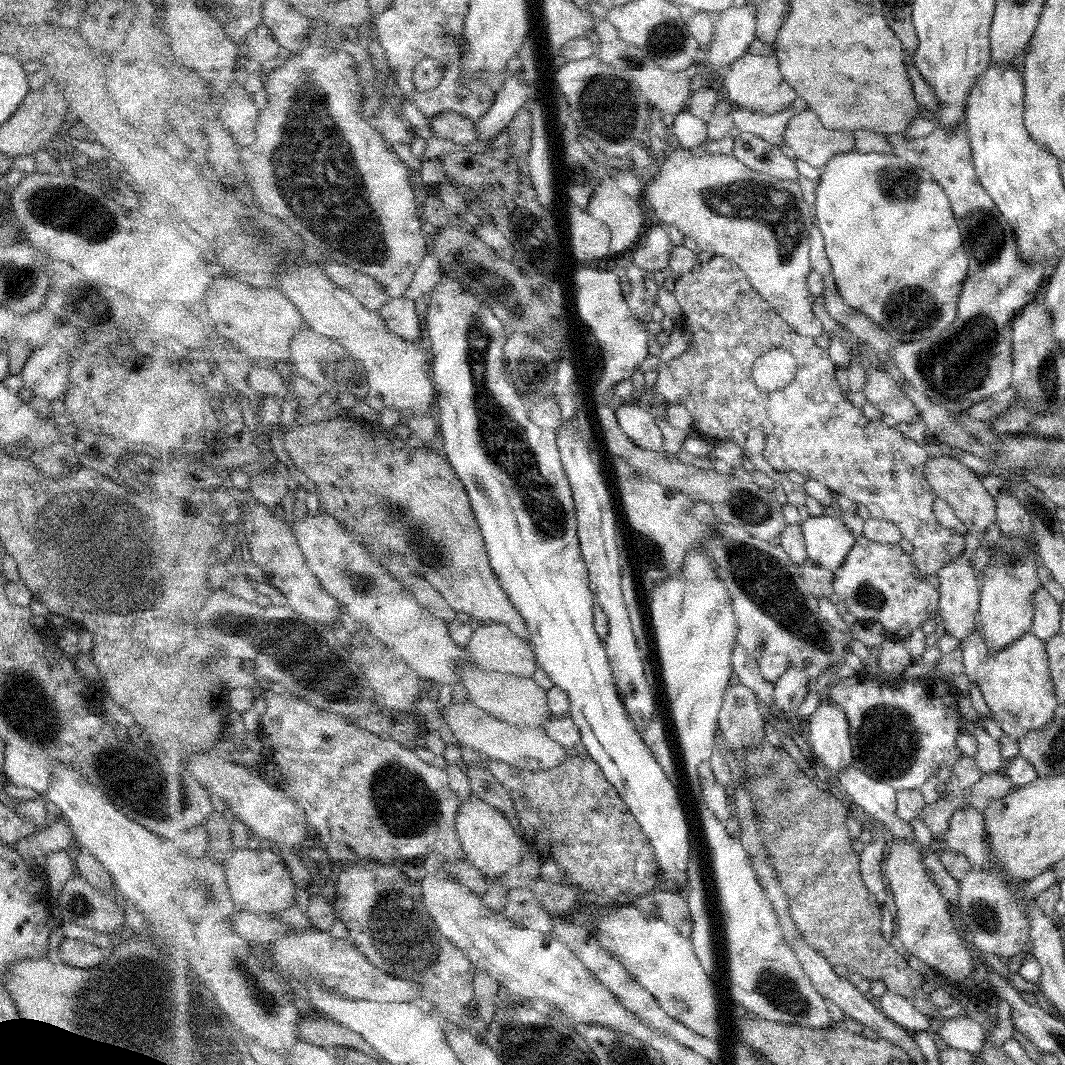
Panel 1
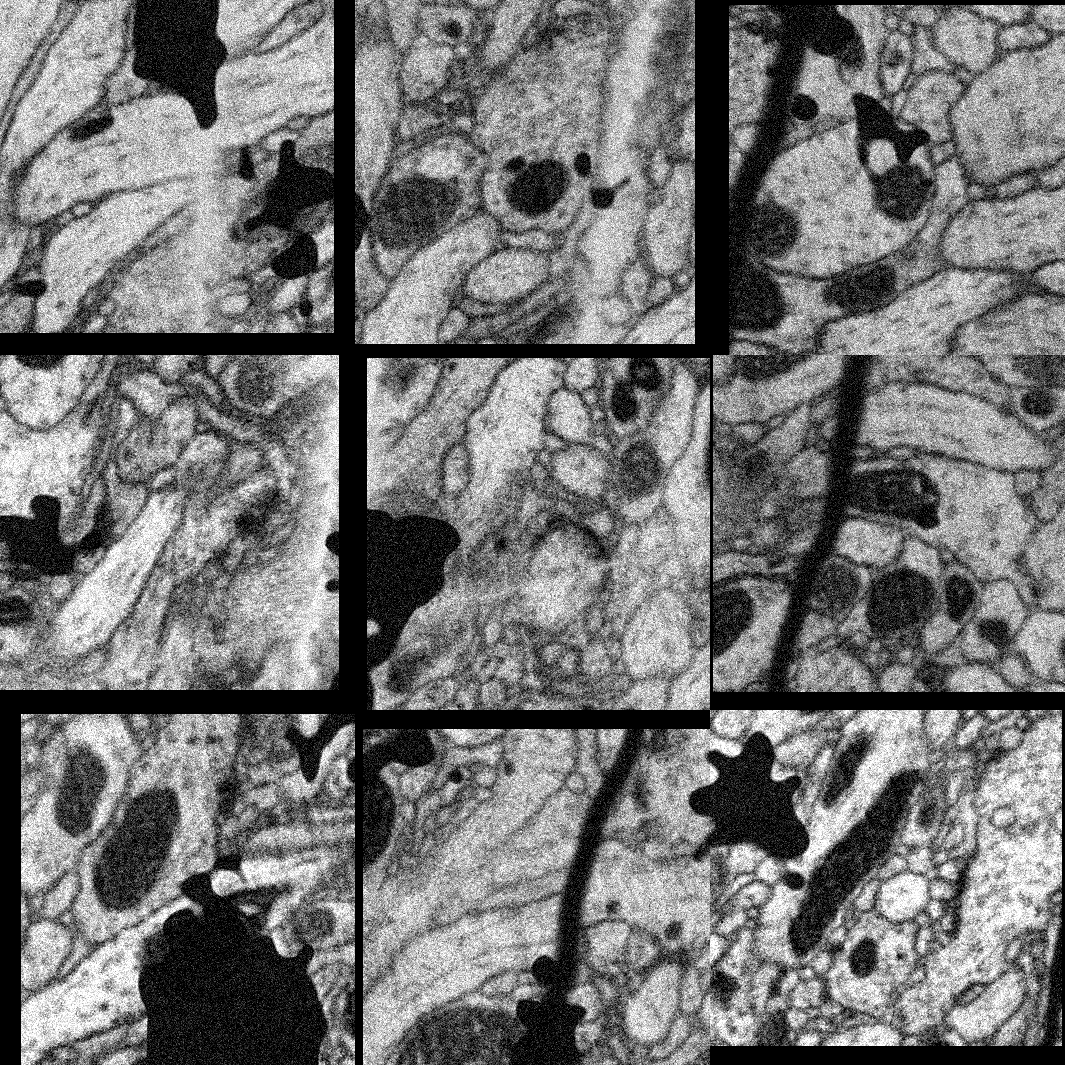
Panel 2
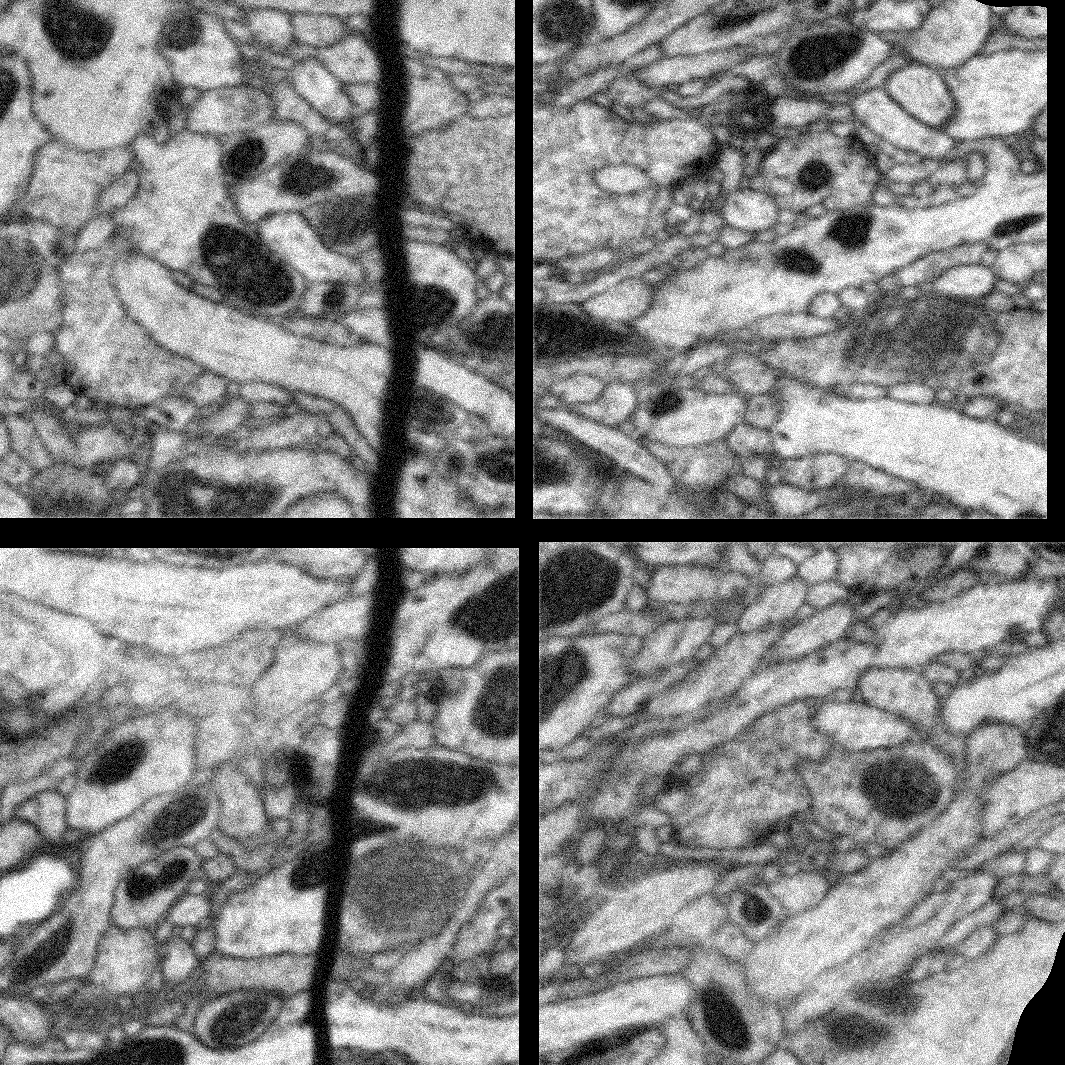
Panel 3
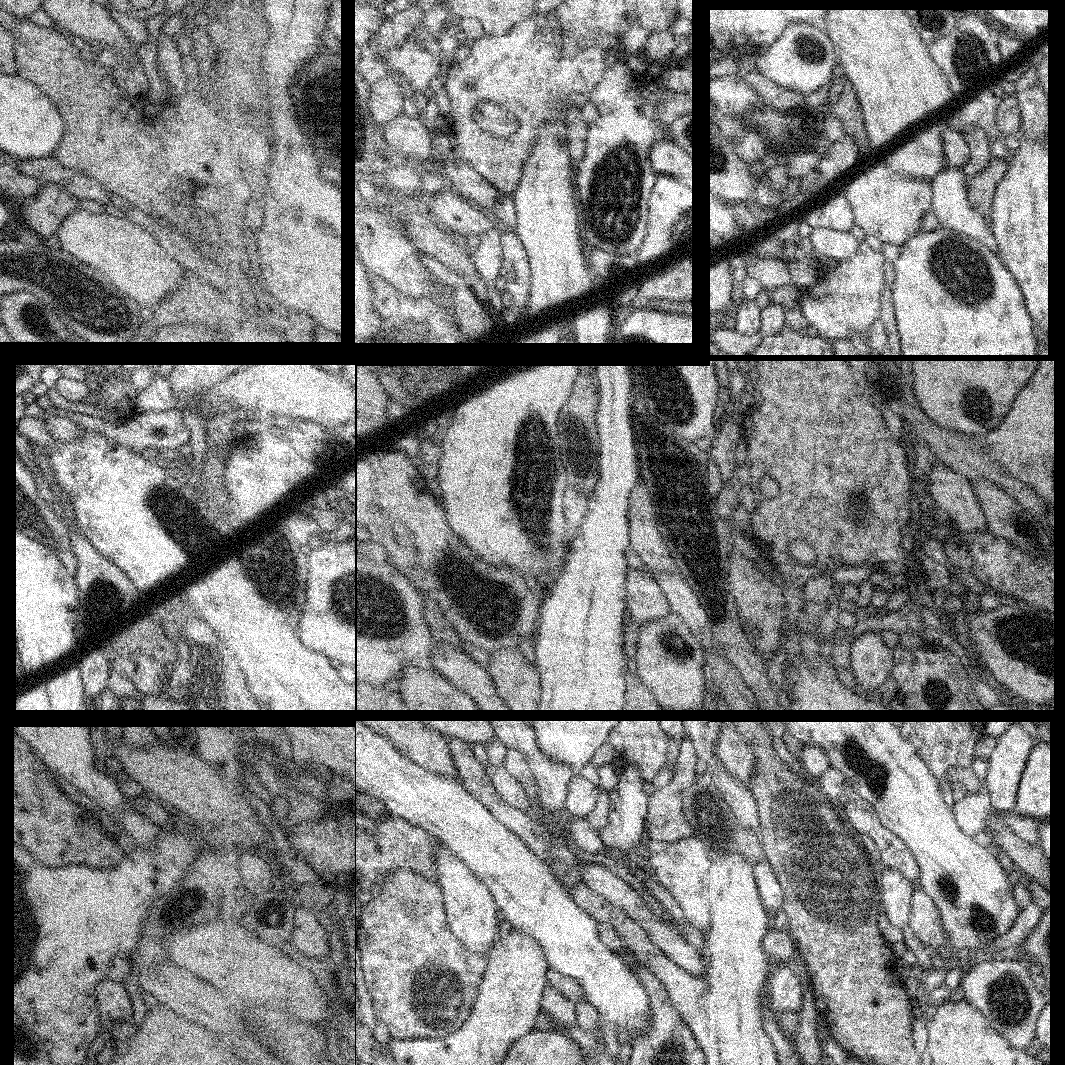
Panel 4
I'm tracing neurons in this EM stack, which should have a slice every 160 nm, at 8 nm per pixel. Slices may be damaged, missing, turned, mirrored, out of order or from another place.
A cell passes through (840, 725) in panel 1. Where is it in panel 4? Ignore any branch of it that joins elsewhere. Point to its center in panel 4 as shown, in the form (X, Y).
(898, 890)

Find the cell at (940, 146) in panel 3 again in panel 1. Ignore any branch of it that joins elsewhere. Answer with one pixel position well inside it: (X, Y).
(959, 598)

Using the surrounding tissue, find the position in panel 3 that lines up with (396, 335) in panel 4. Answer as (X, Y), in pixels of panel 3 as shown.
(301, 565)

